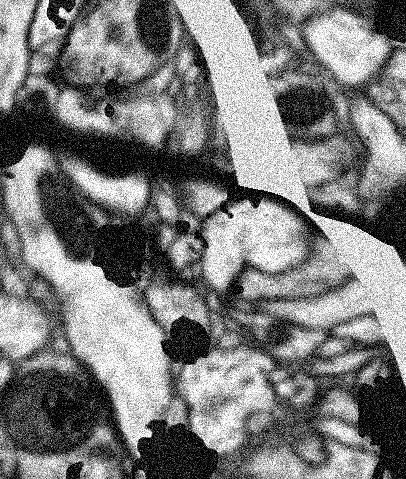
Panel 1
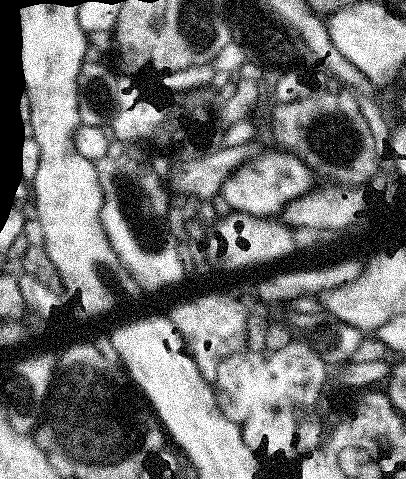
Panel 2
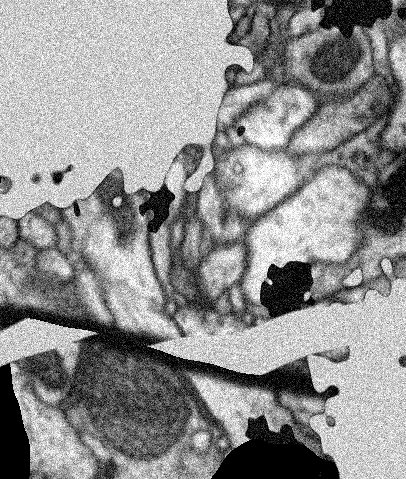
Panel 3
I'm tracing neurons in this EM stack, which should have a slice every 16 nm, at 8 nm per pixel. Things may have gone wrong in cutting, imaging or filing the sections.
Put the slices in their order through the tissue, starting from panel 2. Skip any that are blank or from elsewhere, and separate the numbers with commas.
2, 3, 1

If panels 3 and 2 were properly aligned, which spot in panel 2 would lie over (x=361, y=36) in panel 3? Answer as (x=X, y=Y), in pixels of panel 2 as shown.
(x=359, y=118)

